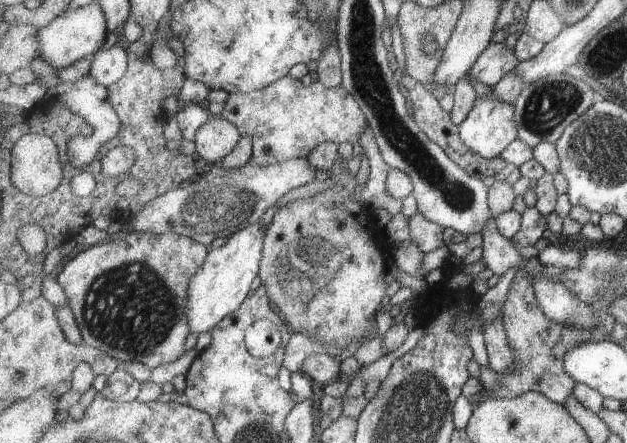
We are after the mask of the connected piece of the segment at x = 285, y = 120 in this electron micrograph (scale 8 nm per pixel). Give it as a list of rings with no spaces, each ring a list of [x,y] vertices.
[[[289,75],[263,90],[229,95],[220,118],[232,122],[240,130],[242,137],[250,136],[253,139],[252,161],[259,166],[276,165],[291,159],[306,159],[316,146],[324,142],[358,144],[368,125],[361,104],[345,87],[326,87],[318,80],[304,86],[301,80],[294,80]]]

